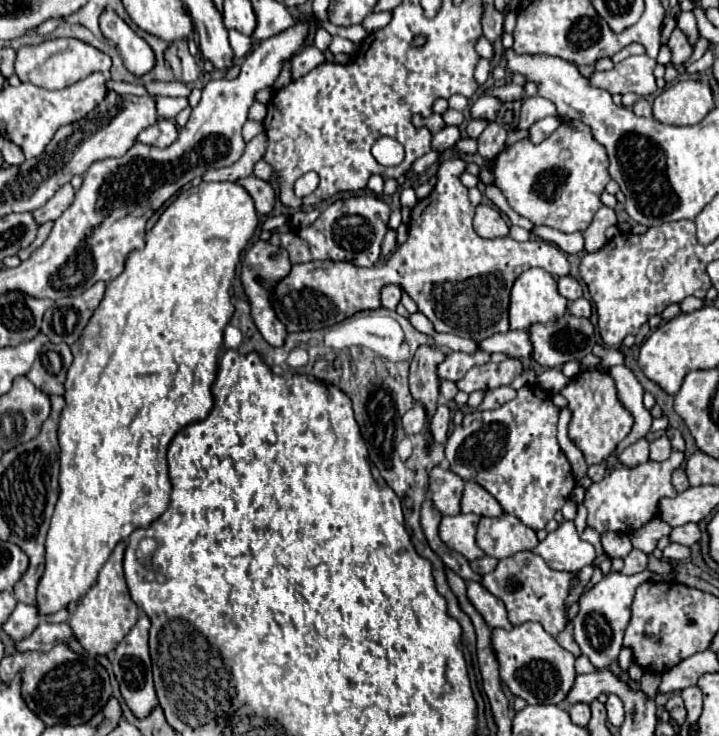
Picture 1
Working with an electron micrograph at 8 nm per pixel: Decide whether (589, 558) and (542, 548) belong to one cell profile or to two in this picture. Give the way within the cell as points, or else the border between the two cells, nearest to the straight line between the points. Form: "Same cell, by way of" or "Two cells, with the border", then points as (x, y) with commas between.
Same cell, by way of (556, 550), (544, 550)

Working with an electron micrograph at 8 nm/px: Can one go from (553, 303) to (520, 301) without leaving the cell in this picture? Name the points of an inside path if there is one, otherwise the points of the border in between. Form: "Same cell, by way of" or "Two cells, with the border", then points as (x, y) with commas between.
Same cell, by way of (531, 302)

